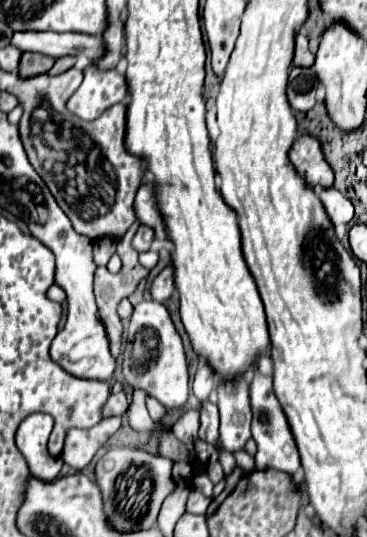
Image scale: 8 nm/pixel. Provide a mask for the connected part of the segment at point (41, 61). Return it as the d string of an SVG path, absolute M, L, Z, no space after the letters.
M23 53L21 57L21 65L19 65L19 73L21 77L33 77L35 73L45 73L53 67L55 59L41 55L41 53Z

